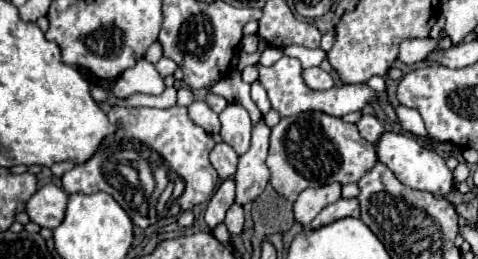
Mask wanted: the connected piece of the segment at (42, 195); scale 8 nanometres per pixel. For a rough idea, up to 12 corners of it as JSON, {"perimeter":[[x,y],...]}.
{"perimeter":[[46,183],[26,203],[30,221],[54,229],[68,193]]}

